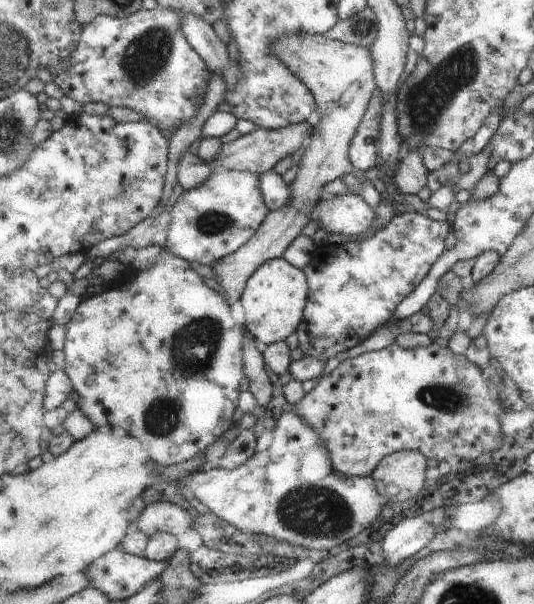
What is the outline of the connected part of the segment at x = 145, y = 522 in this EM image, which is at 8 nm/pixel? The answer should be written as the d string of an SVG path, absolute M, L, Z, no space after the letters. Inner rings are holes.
M154 502L147 506L134 528L151 538L160 532L182 535L194 527L192 513L171 502Z

